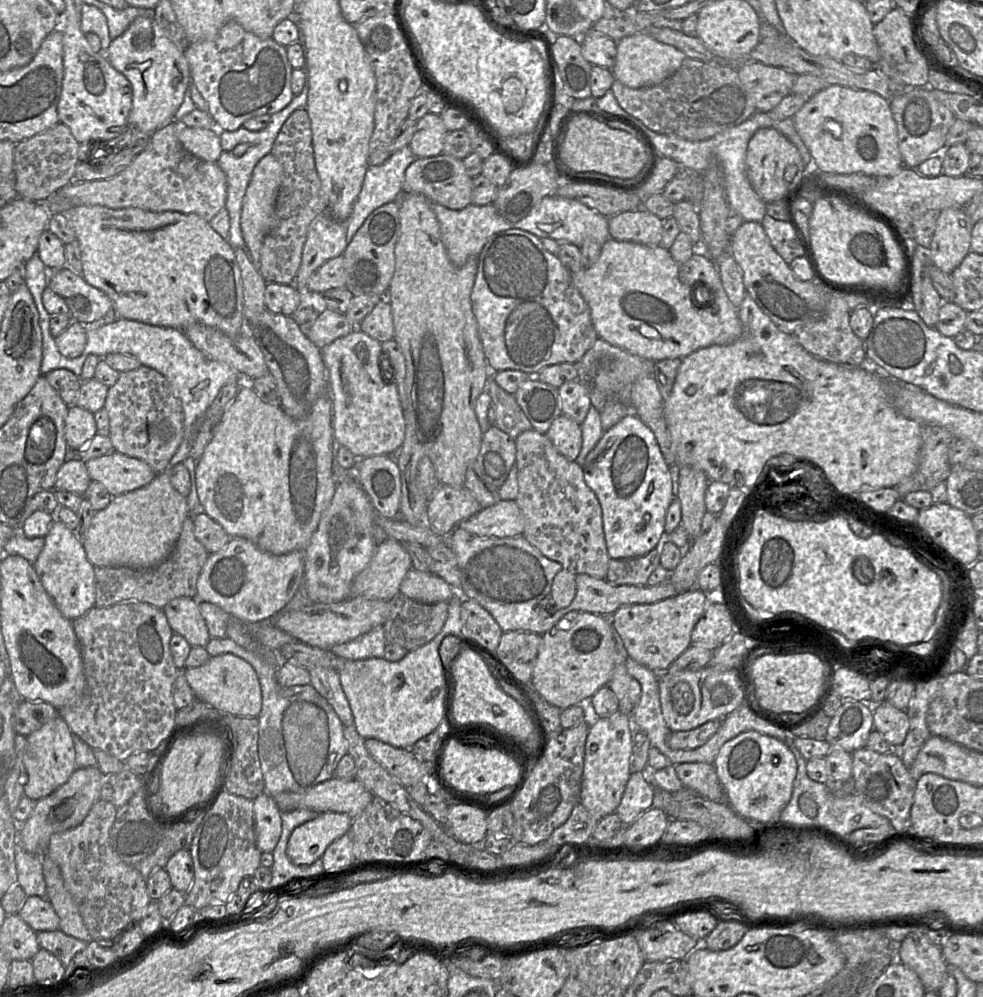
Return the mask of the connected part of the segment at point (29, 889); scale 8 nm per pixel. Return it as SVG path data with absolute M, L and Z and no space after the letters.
M16 845L15 862L17 868L17 883L27 896L47 897L46 883L40 854L31 854Z

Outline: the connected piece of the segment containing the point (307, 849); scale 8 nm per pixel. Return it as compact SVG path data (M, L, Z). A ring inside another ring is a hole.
M328 812L296 827L286 848L290 861L296 866L312 865L330 844L349 831L352 820L347 814Z

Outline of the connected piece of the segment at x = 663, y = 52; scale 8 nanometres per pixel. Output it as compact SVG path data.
M634 34L617 41L617 55L611 72L614 79L633 89L654 86L674 74L686 57L674 46L661 43L646 34Z

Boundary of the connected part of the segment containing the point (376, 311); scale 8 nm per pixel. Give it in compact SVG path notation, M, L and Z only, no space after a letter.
M382 297L357 328L380 343L393 339L394 321L389 301Z

